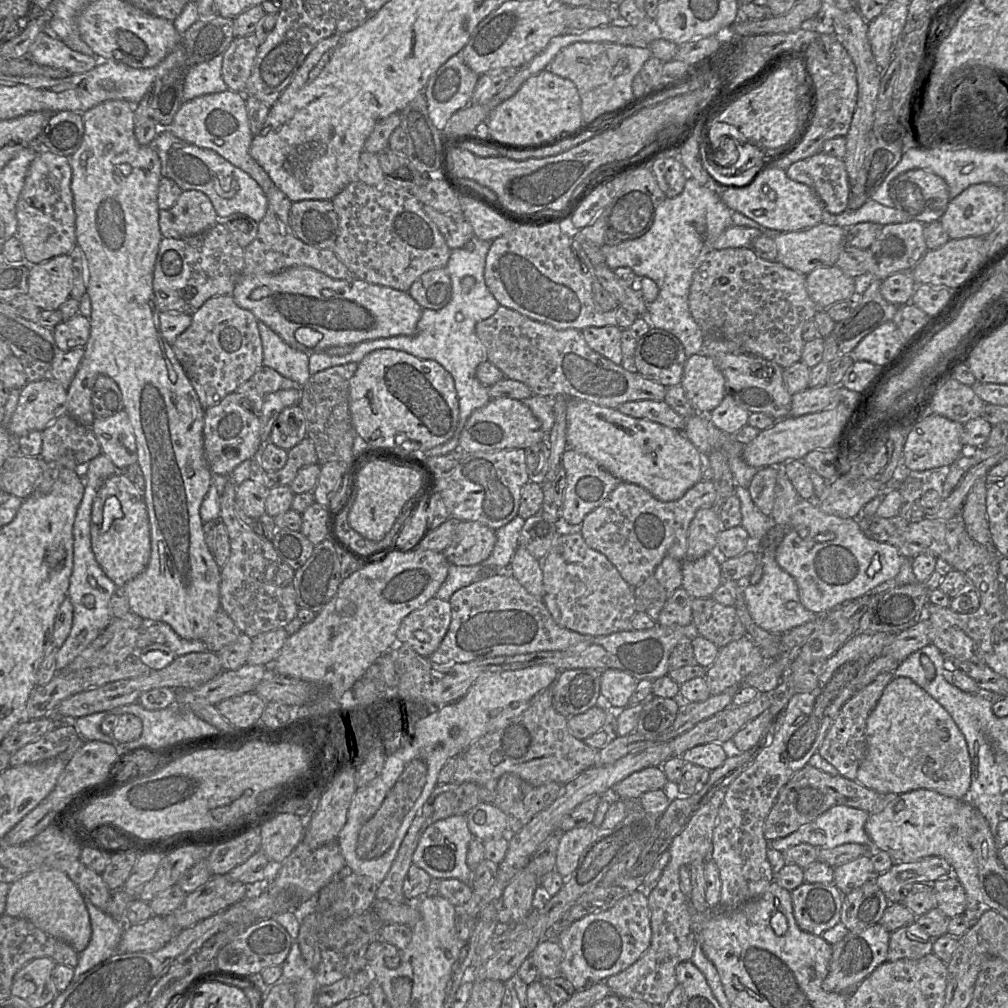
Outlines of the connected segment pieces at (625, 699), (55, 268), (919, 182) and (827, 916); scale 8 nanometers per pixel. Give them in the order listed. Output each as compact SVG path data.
M617 669L602 671L600 693L604 700L604 705L614 711L627 707L637 684L638 680L626 672Z
M68 254L53 257L29 269L28 295L41 310L57 310L70 298L72 260Z
M923 169L898 175L890 183L889 197L894 208L923 224L938 221L950 200L946 182Z
M803 882L791 891L798 926L821 936L841 921L843 894L834 884Z

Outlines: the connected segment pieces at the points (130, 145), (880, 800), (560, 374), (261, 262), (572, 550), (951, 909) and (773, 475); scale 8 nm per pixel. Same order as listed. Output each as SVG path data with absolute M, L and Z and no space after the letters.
M107 100L82 114L84 122L84 134L78 149L69 156L69 162L72 169L71 191L73 194L74 211L76 215L76 243L82 249L86 260L86 286L87 294L91 301L90 315L90 335L84 346L84 356L75 373L75 376L67 390L67 413L76 421L84 426L91 426L95 418L91 396L92 388L99 375L111 377L118 385L123 400L123 410L128 414L131 425L136 437L137 463L142 471L145 487L144 499L147 506L150 537L151 554L147 567L135 578L128 581L123 587L125 591L131 612L141 617L147 623L165 622L182 638L187 640L203 640L216 614L221 609L220 604L220 582L221 568L217 565L213 554L210 552L204 538L203 522L200 518L200 506L206 496L210 485L212 484L213 473L209 468L204 451L204 411L199 398L185 374L183 367L175 356L172 345L162 336L159 324L159 311L155 306L155 295L153 291L153 273L154 266L162 240L162 234L159 227L159 212L157 203L158 187L162 177L160 158L151 145L141 145L137 141L134 133L134 107L125 100Z
M807 763L781 788L765 820L764 836L768 841L784 838L836 805L854 807L865 810L869 814L876 814L881 812L896 796L897 794L876 792L856 780L849 780L841 775L832 776Z
M500 305L491 317L477 323L476 333L486 348L487 360L498 367L506 378L523 382L533 394L539 394L539 396L564 395L610 408L617 408L628 401L664 400L666 386L649 380L638 372L627 371L621 364L617 365L595 352L589 347L580 330L556 329Z
M277 186L269 189L267 201L267 212L264 218L258 222L257 235L244 248L244 273L272 275L290 267L305 266L322 272L333 279L356 278L332 249L317 248L296 237L289 221L292 202Z
M557 533L551 548L539 562L544 585L542 601L559 626L591 637L633 630L630 628L630 623L636 613L634 589L621 577L605 555L586 544L581 533L566 535L558 535Z
M950 875L936 880L932 885L939 910L949 918L965 913L966 893L957 878Z
M777 466L759 468L748 487L753 503L767 516L771 516L774 506L777 476Z

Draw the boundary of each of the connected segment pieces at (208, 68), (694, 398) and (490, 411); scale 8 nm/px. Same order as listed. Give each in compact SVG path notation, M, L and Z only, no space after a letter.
M219 54L189 69L183 86L183 102L228 90L222 78L222 61L223 55Z
M705 352L687 358L680 385L697 413L710 413L725 397L725 378Z
M507 397L491 398L487 404L475 410L462 427L458 448L463 452L526 449L545 440L547 435L541 422L523 401Z

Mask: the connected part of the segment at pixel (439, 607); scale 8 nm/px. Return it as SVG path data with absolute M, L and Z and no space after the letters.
M433 597L402 620L396 634L397 644L407 644L419 655L429 657L438 649L450 623L449 601Z

